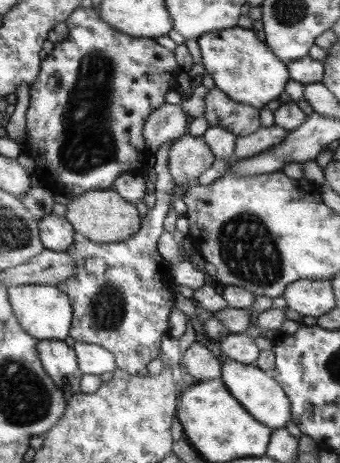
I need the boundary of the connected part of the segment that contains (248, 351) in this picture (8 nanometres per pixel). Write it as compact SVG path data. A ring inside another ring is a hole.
M246 332L229 333L220 339L219 344L212 345L217 347L224 357L238 363L254 365L259 353L254 339Z

